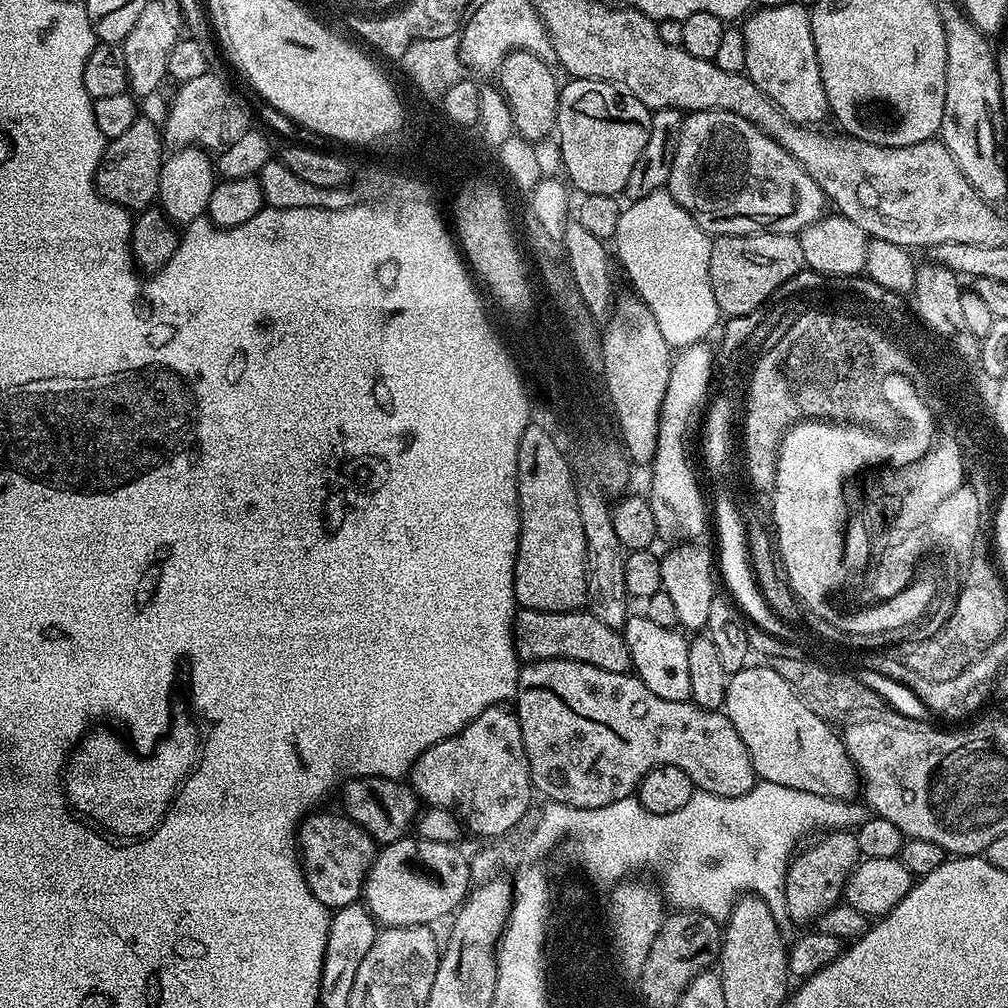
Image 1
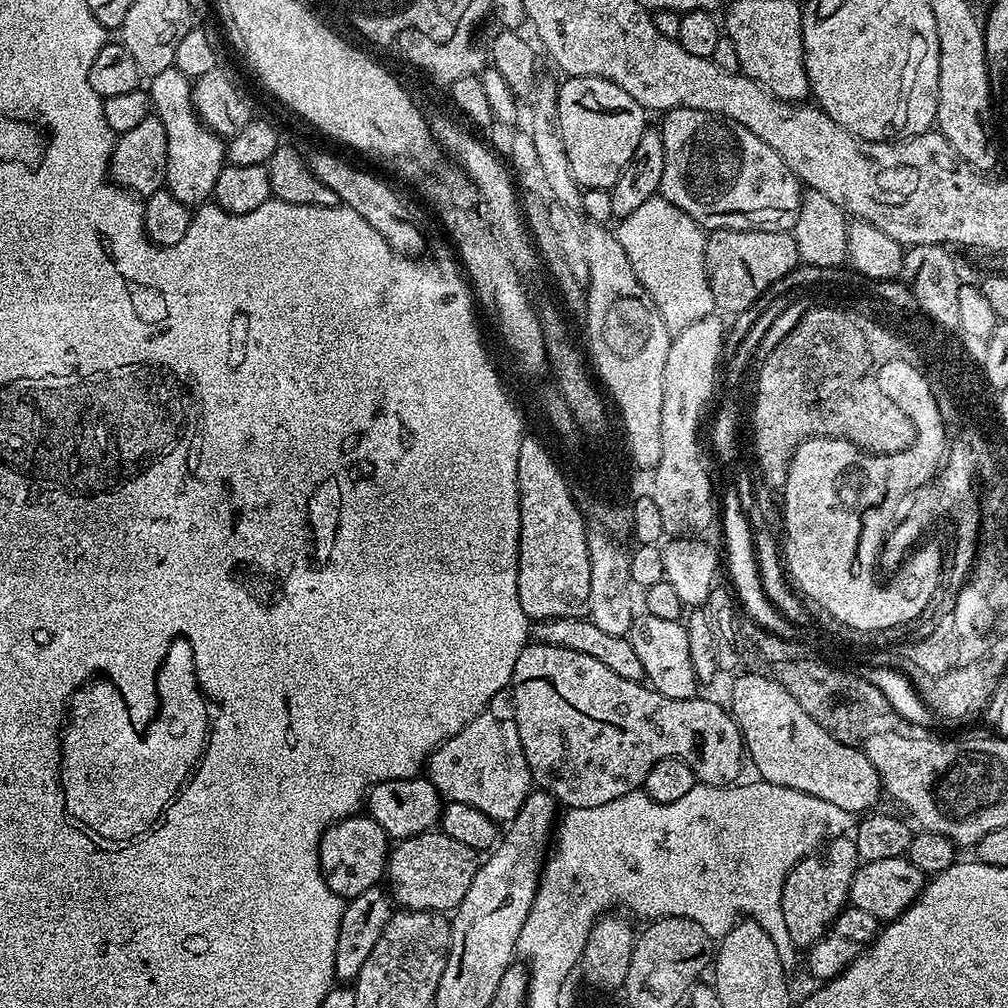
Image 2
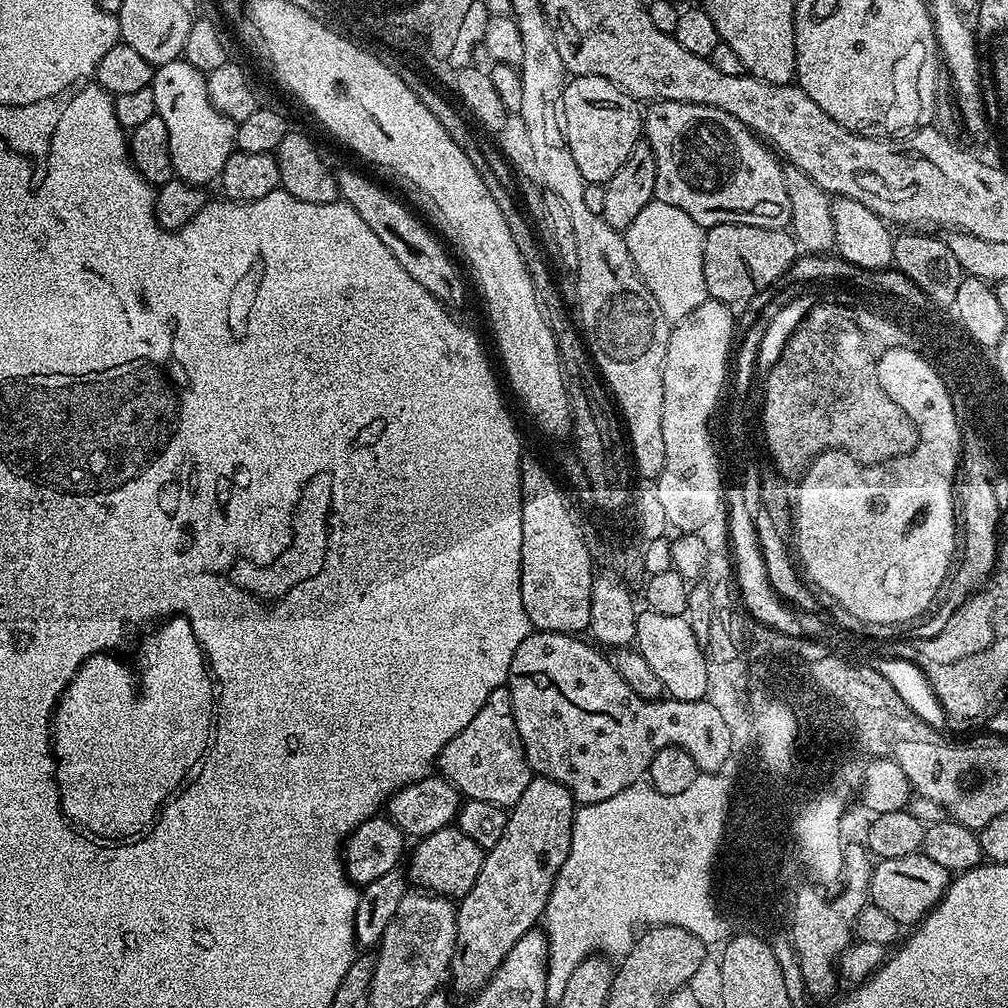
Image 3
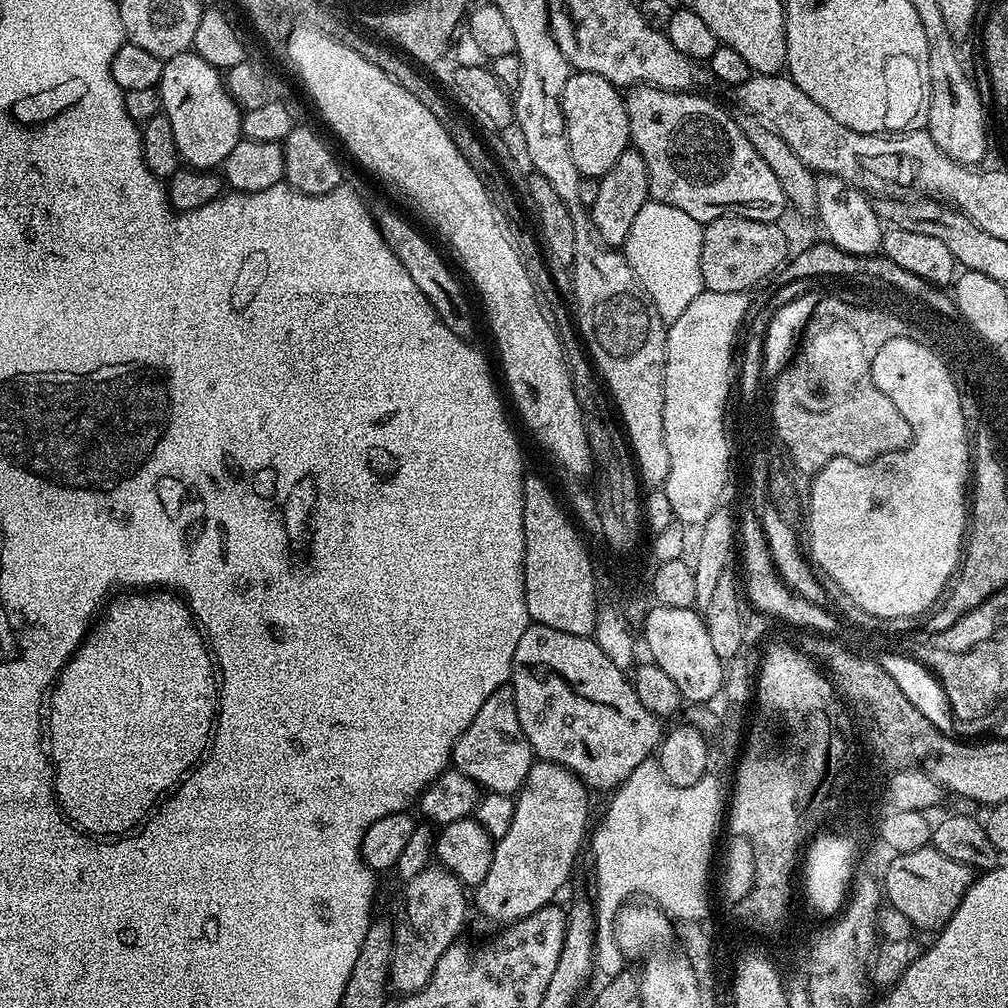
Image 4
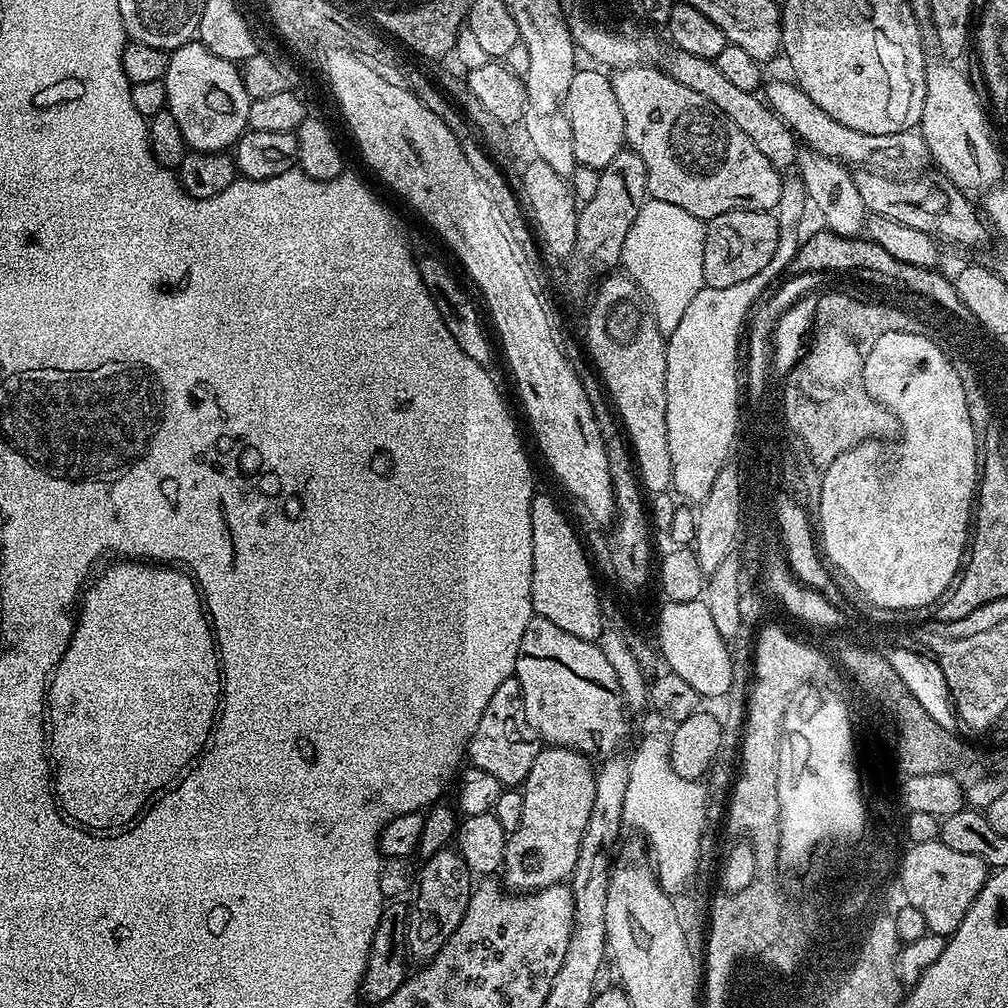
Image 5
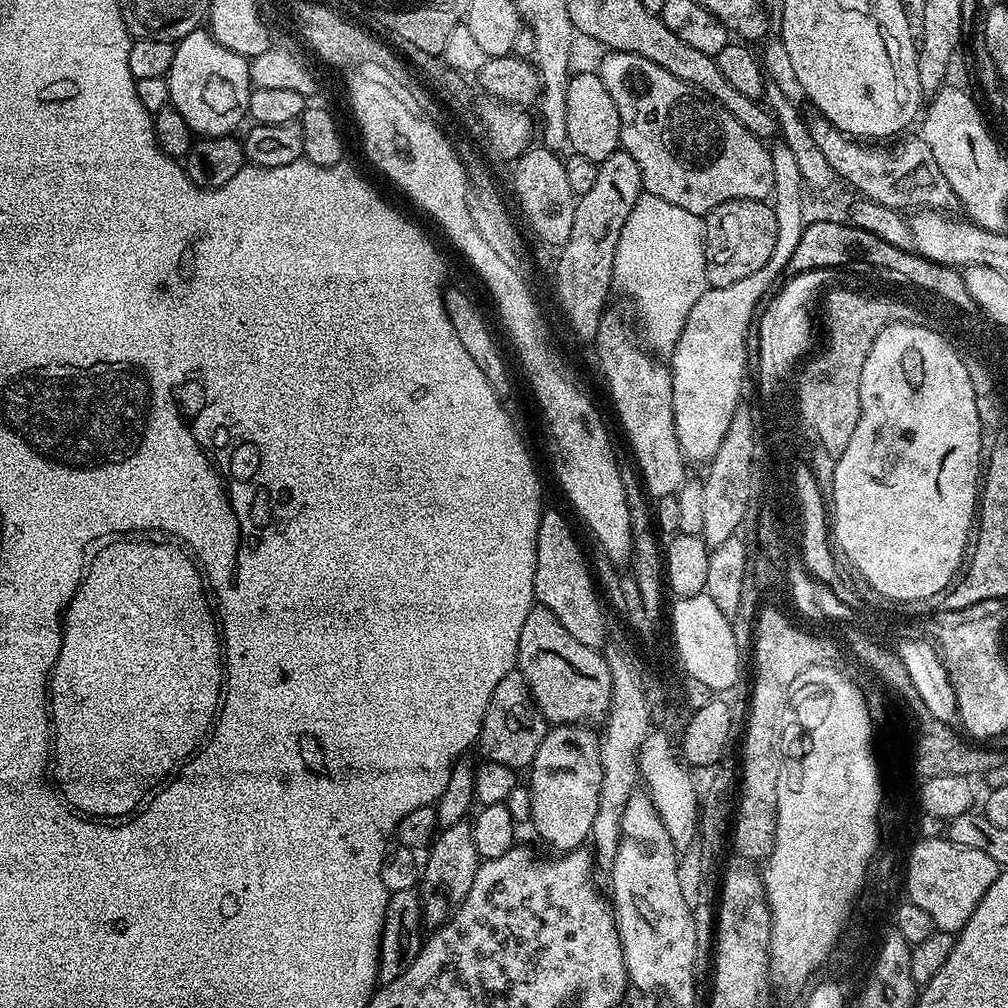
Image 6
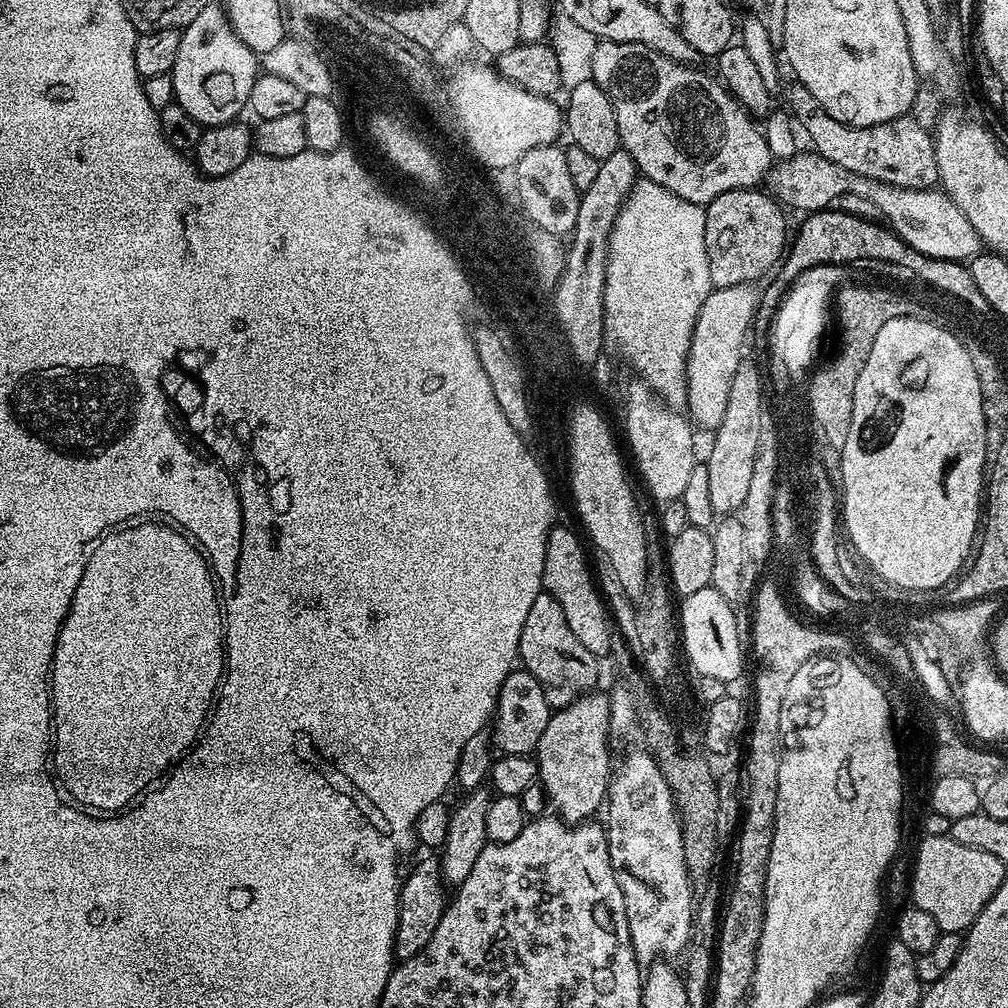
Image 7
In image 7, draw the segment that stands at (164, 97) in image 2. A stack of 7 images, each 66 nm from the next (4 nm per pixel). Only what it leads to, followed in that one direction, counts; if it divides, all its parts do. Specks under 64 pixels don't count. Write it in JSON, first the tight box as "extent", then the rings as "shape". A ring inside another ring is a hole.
{"extent":[170,2,258,128],"shape":[[[210,2],[202,14],[198,14],[198,18],[194,18],[194,22],[187,24],[180,32],[178,59],[174,62],[170,75],[174,82],[175,103],[180,104],[182,110],[186,110],[186,114],[190,114],[190,118],[202,126],[213,128],[219,124],[233,123],[239,117],[236,115],[248,108],[250,90],[258,75],[258,56],[241,40],[227,11],[221,5],[219,8],[216,2]]]}

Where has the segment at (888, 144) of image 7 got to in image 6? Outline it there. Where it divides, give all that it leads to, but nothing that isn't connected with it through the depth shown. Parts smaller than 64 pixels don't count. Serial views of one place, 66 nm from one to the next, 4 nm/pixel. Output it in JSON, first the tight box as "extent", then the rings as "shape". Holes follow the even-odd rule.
{"extent":[807,115,958,210],"shape":[[[809,115],[807,121],[814,146],[822,150],[837,177],[857,188],[861,197],[897,210],[952,210],[952,207],[957,207],[958,201],[954,190],[950,190],[950,182],[946,182],[946,174],[938,170],[938,162],[934,162],[930,146],[926,146],[919,135],[909,140],[897,139],[893,148],[880,148],[884,146],[847,136],[822,115]]]}

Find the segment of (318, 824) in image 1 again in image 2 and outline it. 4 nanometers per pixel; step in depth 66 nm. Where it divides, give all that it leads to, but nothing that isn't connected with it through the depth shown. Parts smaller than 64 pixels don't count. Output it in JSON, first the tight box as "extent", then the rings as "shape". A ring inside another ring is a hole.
{"extent":[320,814,390,898],"shape":[[[367,814],[348,816],[331,824],[320,837],[320,870],[324,880],[341,898],[362,894],[362,890],[377,887],[388,871],[390,837],[374,818]]]}

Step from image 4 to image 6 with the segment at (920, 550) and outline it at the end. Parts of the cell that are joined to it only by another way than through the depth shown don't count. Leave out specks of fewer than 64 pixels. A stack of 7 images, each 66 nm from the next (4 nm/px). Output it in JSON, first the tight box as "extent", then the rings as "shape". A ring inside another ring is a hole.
{"extent":[830,324,986,602],"shape":[[[891,324],[886,326],[886,330],[882,330],[882,334],[878,334],[878,338],[874,338],[874,346],[870,346],[870,354],[866,354],[866,366],[862,366],[862,378],[860,379],[860,417],[858,418],[858,426],[854,426],[854,434],[850,437],[850,442],[846,442],[846,446],[836,457],[832,472],[832,498],[830,494],[830,531],[834,537],[834,544],[844,556],[860,571],[859,579],[863,581],[867,587],[873,588],[878,594],[884,595],[887,599],[907,600],[911,602],[924,602],[930,598],[930,594],[938,594],[938,590],[949,587],[957,579],[958,573],[961,571],[962,565],[966,560],[966,553],[970,548],[970,537],[974,532],[974,521],[978,516],[978,493],[982,488],[982,453],[986,448],[986,432],[980,429],[980,413],[982,407],[974,398],[974,386],[970,382],[970,374],[967,372],[966,366],[962,361],[956,360],[956,356],[949,352],[949,348],[944,344],[940,337],[927,332],[926,326],[914,324]]]}

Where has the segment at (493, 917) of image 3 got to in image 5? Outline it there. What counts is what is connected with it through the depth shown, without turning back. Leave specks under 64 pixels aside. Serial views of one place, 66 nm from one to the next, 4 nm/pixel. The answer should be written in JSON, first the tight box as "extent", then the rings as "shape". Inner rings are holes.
{"extent":[502,746,596,894],"shape":[[[555,746],[541,747],[538,758],[534,758],[534,766],[530,766],[530,774],[526,774],[518,807],[521,810],[521,821],[518,828],[510,833],[504,847],[502,880],[513,893],[527,894],[548,888],[552,884],[567,881],[578,862],[578,850],[582,846],[582,834],[586,830],[586,822],[590,819],[590,810],[594,807],[594,786],[596,772],[593,761],[576,752],[572,748]]]}

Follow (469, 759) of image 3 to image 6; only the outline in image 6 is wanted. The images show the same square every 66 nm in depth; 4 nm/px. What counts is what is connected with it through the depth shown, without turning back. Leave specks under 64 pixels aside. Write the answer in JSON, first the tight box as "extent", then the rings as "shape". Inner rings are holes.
{"extent":[478,670,549,770],"shape":[[[513,670],[498,682],[498,686],[494,686],[494,694],[490,694],[490,706],[486,706],[486,714],[482,718],[478,748],[484,751],[484,760],[524,770],[531,765],[534,754],[538,754],[538,746],[542,746],[542,738],[549,727],[530,694],[526,678],[518,670]]]}

